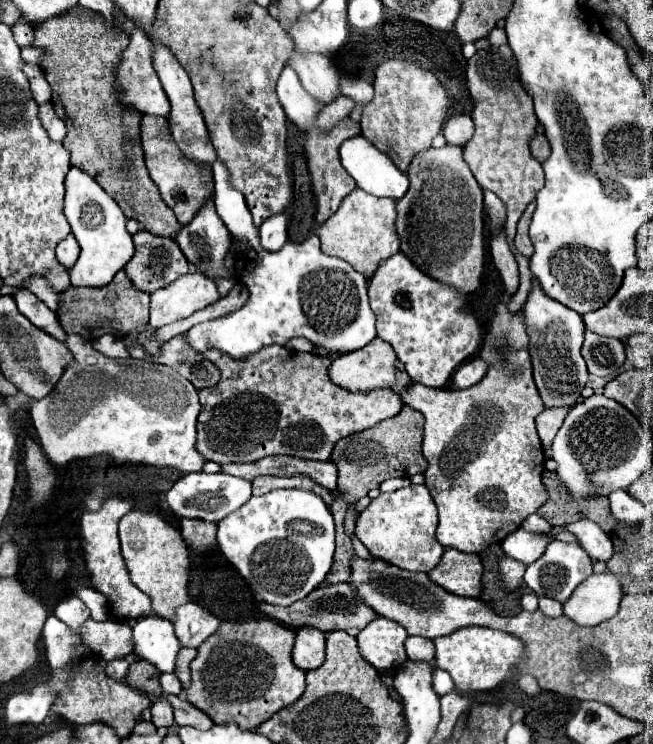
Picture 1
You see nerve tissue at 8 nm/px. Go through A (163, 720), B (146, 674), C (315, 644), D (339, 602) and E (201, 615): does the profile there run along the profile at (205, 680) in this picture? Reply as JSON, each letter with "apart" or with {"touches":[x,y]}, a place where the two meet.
{"A":"apart","B":"apart","C":{"touches":[291,654]},"D":{"touches":[281,622]},"E":{"touches":[210,636]}}

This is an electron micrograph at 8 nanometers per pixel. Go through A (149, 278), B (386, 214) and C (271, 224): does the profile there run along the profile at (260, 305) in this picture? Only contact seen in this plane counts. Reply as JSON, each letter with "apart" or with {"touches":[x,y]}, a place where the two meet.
{"A":"apart","B":{"touches":[339,258]},"C":{"touches":[266,248]}}

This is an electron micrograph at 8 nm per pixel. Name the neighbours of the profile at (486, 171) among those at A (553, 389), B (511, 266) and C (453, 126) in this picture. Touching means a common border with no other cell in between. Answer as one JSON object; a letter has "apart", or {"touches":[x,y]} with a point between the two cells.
{"A":{"touches":[527,294]},"B":{"touches":[515,260]},"C":{"touches":[473,131]}}

